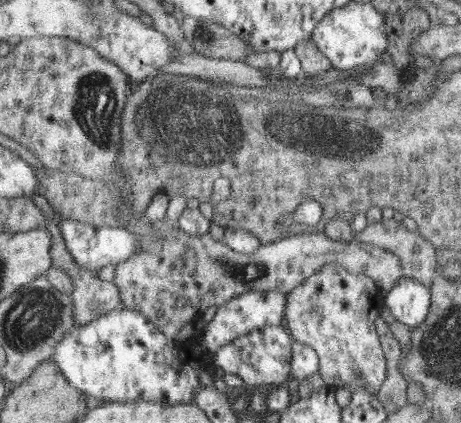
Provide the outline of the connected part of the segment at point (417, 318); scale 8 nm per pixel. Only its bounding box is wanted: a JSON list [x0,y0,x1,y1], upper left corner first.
[381,275,432,331]

